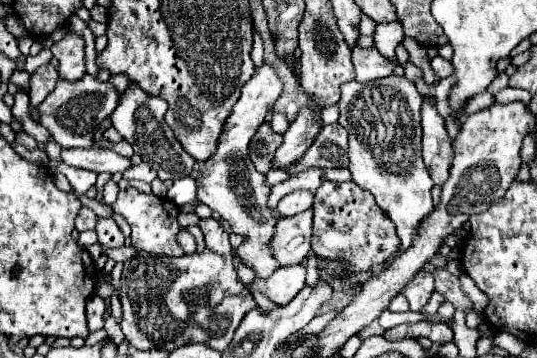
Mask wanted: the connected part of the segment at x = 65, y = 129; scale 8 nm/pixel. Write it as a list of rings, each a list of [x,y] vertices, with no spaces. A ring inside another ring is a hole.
[[[85,74],[79,82],[59,78],[55,90],[39,104],[39,122],[51,132],[51,136],[61,148],[91,148],[95,132],[111,116],[117,104],[119,92],[111,82],[99,82],[91,74]]]

